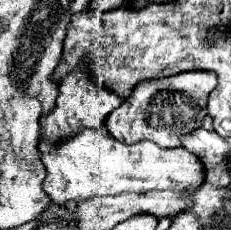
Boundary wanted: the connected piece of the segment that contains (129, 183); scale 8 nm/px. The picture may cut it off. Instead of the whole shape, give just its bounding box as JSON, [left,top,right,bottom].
[40,130,204,204]

